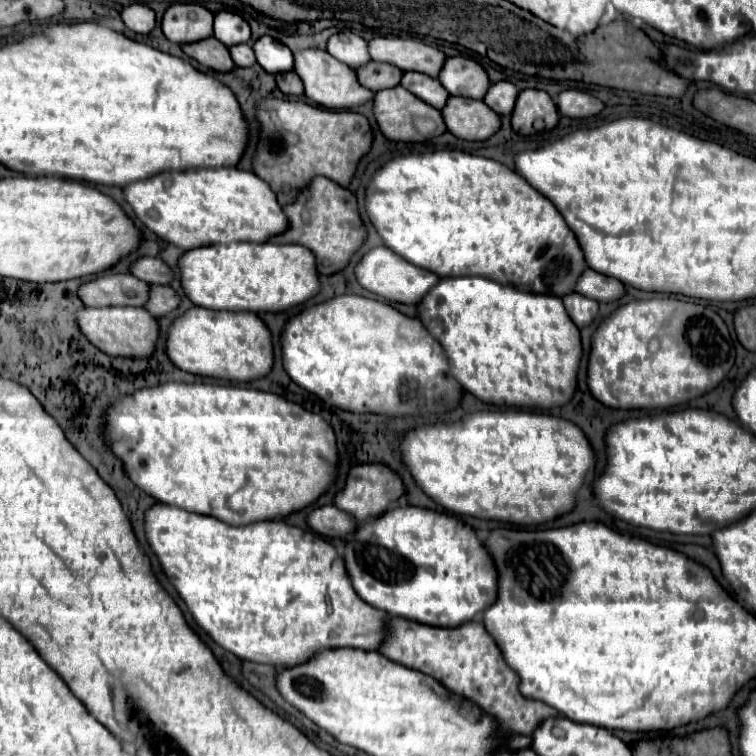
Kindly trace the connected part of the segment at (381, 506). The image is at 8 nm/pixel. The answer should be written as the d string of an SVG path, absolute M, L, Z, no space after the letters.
M359 464L355 468L349 470L345 486L333 496L333 506L339 506L339 510L355 514L355 518L359 522L371 518L371 516L379 516L381 512L385 512L387 504L393 500L399 500L399 496L403 494L403 482L397 474L393 474L387 466L383 464Z

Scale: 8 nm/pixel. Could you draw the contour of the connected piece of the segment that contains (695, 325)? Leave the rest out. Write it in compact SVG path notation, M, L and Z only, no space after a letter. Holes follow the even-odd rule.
M677 298L633 300L613 310L593 332L587 386L609 408L671 408L709 392L709 386L713 390L733 362L729 330L709 306ZM653 336L659 340L655 352L649 350Z

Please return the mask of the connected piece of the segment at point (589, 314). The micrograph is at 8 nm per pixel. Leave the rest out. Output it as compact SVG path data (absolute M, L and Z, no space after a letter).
M567 294L567 296L563 296L563 306L565 306L567 314L571 316L571 320L579 328L587 326L595 318L597 308L599 308L599 304L595 300L585 298L581 294Z

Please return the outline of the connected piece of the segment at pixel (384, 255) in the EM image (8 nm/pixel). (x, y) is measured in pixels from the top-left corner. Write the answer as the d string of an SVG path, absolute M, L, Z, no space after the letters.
M377 246L377 248L369 250L359 260L359 264L355 266L355 278L365 290L369 290L385 300L395 300L395 302L403 302L403 304L417 304L419 298L423 298L427 294L427 290L431 286L435 286L435 282L439 282L437 274L423 270L419 266L413 266L411 262L403 260L401 256L397 256L395 252L391 252L385 246Z

